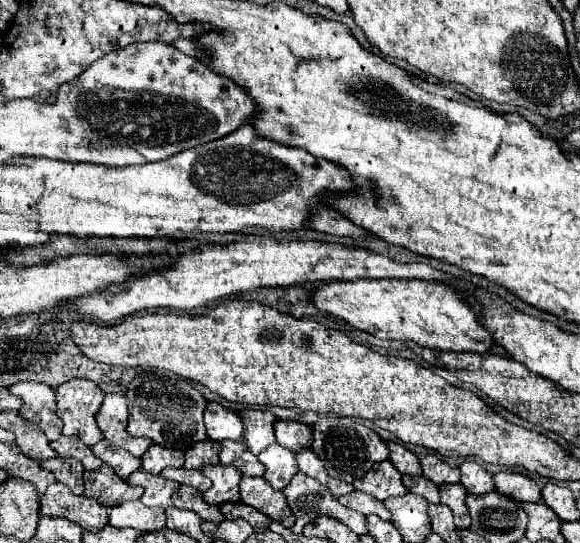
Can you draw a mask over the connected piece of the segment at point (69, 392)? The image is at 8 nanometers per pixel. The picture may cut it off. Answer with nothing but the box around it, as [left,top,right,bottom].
[55,380,103,446]

